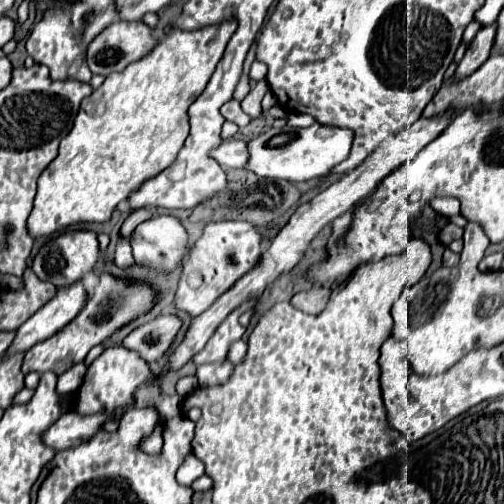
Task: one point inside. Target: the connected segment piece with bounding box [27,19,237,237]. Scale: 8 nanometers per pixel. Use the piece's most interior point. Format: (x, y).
(140, 122)

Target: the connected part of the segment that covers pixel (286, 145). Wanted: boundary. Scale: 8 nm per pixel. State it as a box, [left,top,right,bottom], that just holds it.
[245,123,353,183]

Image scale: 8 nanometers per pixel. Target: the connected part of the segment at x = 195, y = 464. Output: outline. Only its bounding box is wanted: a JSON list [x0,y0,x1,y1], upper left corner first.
[177,455,205,485]

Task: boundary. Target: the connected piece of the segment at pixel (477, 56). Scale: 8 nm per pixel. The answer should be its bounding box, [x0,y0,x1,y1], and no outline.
[455,25,493,79]

